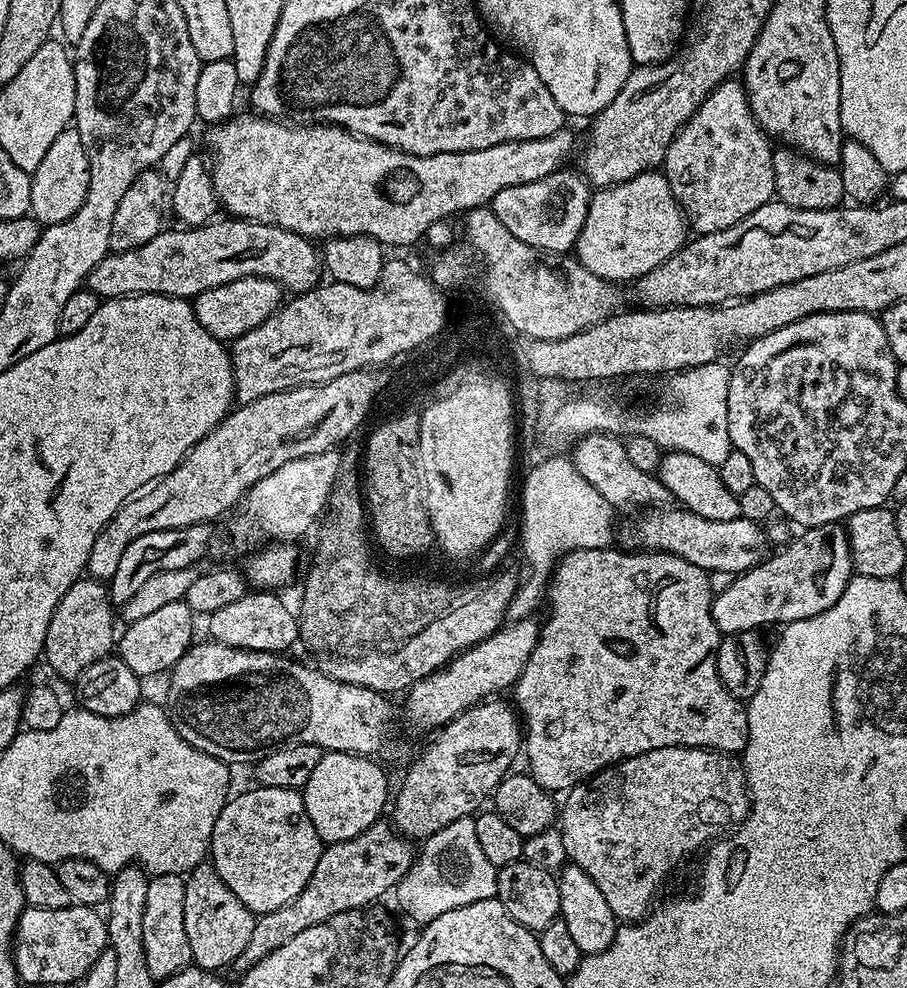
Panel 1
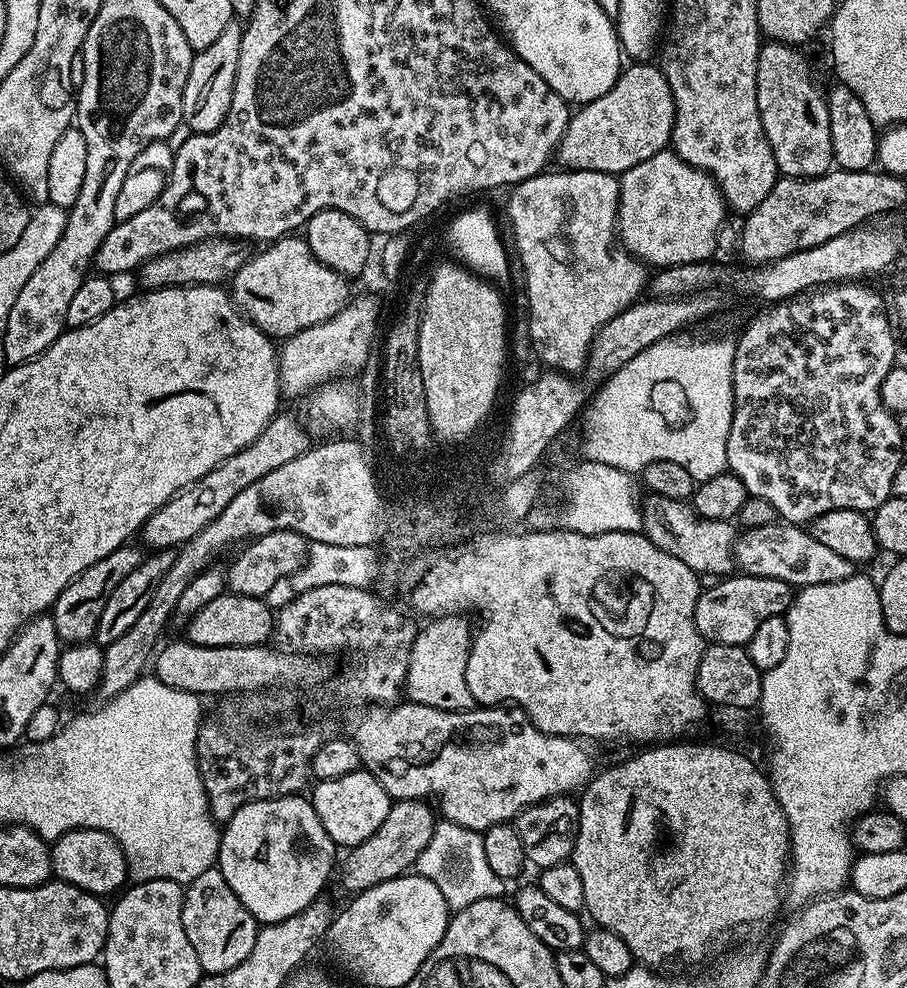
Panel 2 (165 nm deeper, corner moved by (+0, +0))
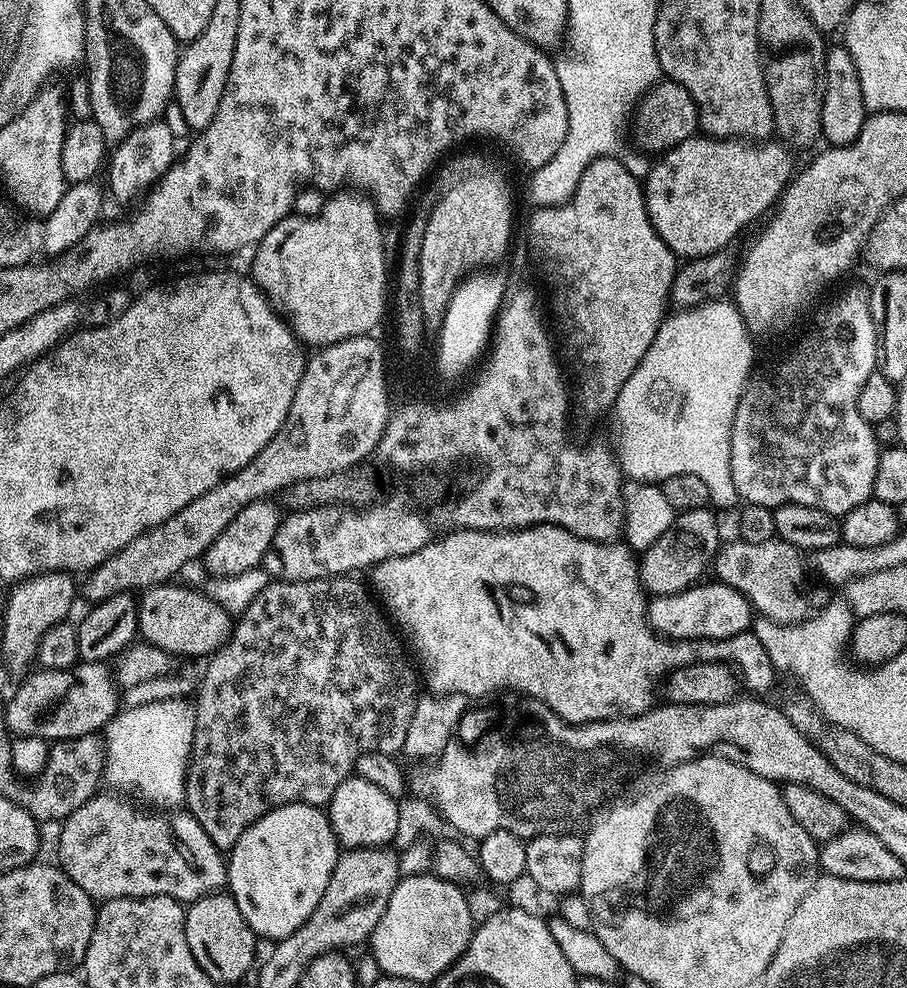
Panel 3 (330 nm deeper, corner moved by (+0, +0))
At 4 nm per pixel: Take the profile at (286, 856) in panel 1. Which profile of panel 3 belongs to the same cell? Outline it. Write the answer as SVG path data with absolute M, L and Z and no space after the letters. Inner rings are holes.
M287 804L278 806L258 822L254 822L246 830L242 830L242 838L227 853L228 879L226 888L234 898L238 910L242 910L242 918L250 926L261 941L275 942L285 940L294 930L298 930L314 914L314 906L322 902L322 894L326 894L326 882L330 882L330 874L334 874L334 866L338 862L342 845L336 839L328 813L323 807L314 804Z

